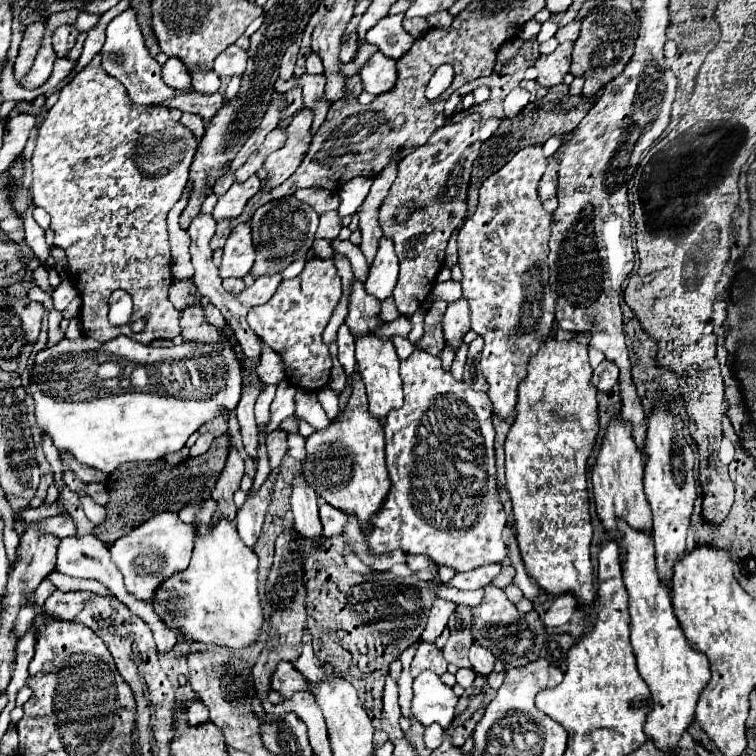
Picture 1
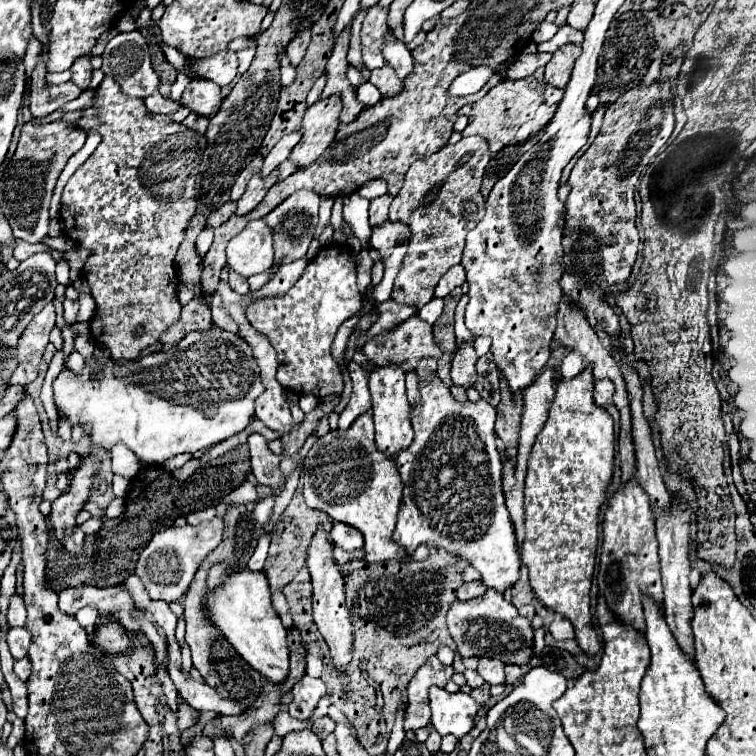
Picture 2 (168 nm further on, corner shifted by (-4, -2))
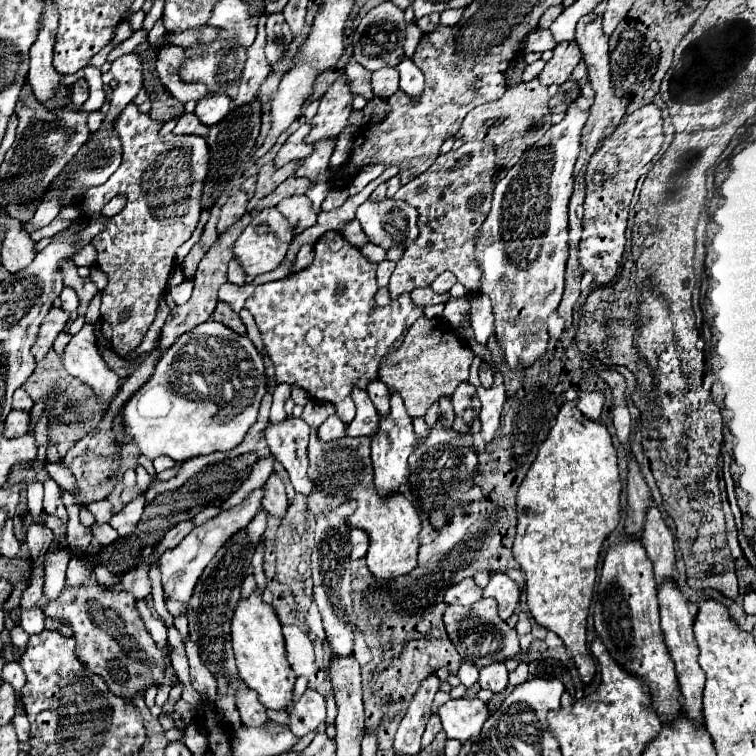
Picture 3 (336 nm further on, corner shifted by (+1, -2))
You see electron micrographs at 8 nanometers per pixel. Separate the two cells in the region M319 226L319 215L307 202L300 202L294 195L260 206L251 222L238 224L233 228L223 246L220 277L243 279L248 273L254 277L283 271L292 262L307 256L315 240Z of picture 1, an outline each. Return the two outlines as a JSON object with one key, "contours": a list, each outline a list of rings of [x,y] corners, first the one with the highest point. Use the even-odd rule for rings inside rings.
{"contours":[[[[292,195],[260,206],[249,223],[256,251],[256,260],[251,274],[254,277],[260,277],[275,273],[275,271],[283,271],[295,260],[307,256],[315,240],[319,215],[307,202],[300,202]]],[[[238,224],[233,228],[223,246],[220,277],[243,279],[255,264],[256,251],[252,238],[251,224]]]]}

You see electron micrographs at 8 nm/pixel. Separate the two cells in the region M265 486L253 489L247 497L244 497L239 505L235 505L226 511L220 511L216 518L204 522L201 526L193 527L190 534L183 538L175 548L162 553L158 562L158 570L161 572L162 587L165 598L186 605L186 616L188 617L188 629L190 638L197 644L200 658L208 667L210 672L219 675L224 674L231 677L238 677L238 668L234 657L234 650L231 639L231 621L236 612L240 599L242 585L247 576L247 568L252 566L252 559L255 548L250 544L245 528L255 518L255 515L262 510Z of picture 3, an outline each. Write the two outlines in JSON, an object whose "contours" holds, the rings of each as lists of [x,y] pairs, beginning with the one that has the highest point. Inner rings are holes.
{"contours":[[[[265,486],[253,489],[247,497],[244,497],[239,505],[235,505],[226,511],[220,511],[216,518],[204,522],[201,526],[193,527],[190,534],[183,538],[175,548],[162,553],[162,558],[158,562],[158,570],[161,572],[162,587],[165,598],[187,605],[194,592],[197,581],[201,577],[205,567],[213,560],[218,550],[227,543],[236,532],[247,528],[247,524],[255,518],[255,515],[262,510]]],[[[245,529],[236,532],[223,545],[203,570],[194,592],[186,605],[190,638],[197,644],[200,658],[210,672],[238,677],[231,639],[231,621],[240,599],[242,585],[247,576],[247,568],[252,566],[255,548],[250,544]]]]}

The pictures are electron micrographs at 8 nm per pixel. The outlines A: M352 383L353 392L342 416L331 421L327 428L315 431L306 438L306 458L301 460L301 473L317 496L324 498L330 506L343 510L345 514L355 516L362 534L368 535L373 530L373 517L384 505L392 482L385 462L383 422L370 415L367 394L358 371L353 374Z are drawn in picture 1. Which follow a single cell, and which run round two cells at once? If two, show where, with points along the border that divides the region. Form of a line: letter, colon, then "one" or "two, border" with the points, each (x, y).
A: one

